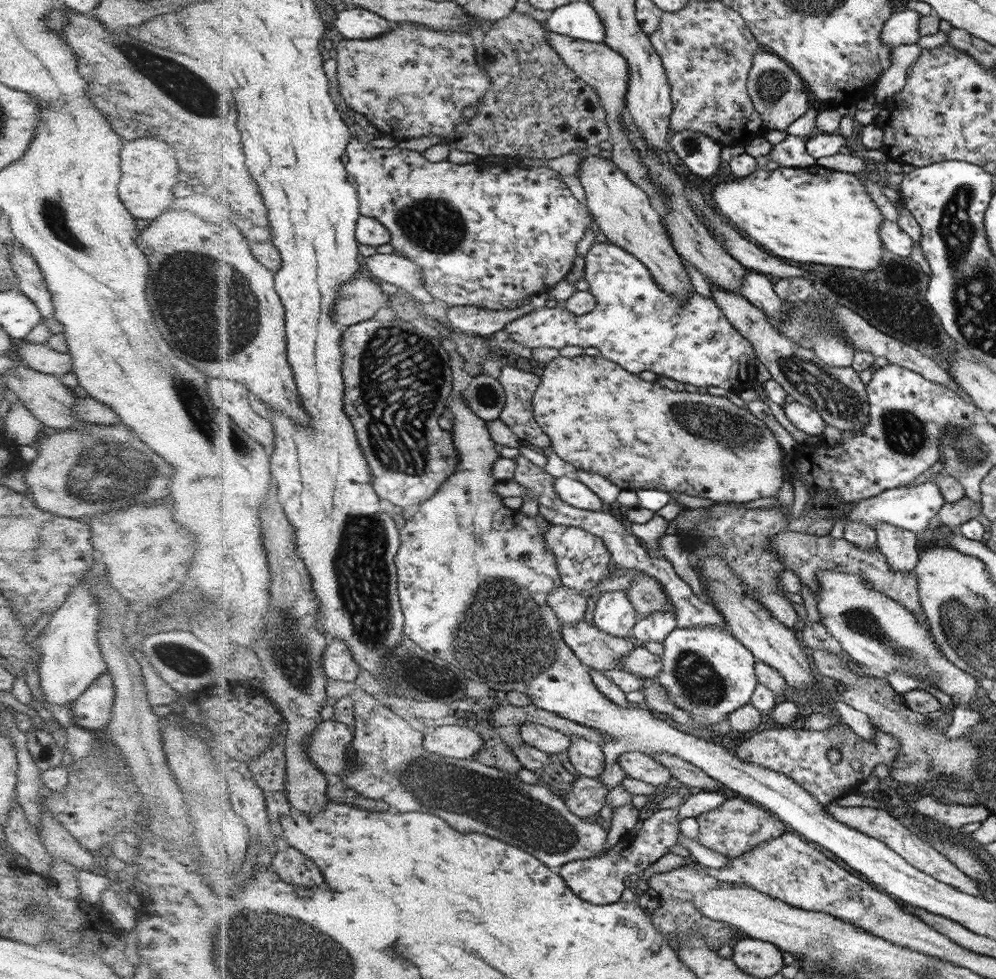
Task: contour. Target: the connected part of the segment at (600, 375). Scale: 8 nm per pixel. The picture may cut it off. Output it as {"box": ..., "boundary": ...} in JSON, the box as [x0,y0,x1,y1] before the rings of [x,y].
{"box":[533,355,784,502],"boundary":[[[578,355],[574,357],[558,357],[546,364],[544,373],[540,377],[541,384],[537,393],[533,396],[533,410],[536,413],[537,422],[541,429],[551,438],[551,447],[562,460],[569,462],[577,469],[584,469],[588,472],[599,474],[608,478],[621,490],[661,490],[669,494],[684,492],[690,496],[701,496],[719,502],[750,502],[758,498],[776,496],[783,483],[784,470],[782,470],[782,457],[784,450],[780,450],[776,438],[772,432],[764,426],[762,420],[758,420],[754,414],[744,407],[734,405],[730,399],[720,396],[711,396],[705,391],[699,392],[672,392],[662,388],[656,381],[644,381],[639,375],[627,371],[618,363],[602,356]]]}

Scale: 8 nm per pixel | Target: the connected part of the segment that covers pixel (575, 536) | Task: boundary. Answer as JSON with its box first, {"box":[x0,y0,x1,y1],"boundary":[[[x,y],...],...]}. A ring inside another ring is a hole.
{"box":[545,526,612,593],"boundary":[[[549,526],[545,530],[545,543],[557,558],[564,586],[580,593],[594,590],[605,576],[609,562],[612,560],[611,552],[602,539],[576,527]]]}

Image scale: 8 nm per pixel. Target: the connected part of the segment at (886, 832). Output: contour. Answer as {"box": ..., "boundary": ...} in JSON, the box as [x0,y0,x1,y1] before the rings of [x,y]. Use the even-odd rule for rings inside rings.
{"box":[825,802,980,896],"boundary":[[[836,802],[825,805],[825,811],[836,818],[838,822],[844,822],[848,826],[852,826],[854,830],[861,831],[862,834],[870,835],[870,838],[876,838],[880,842],[886,843],[889,847],[893,848],[906,862],[913,864],[920,871],[925,874],[932,875],[934,879],[940,882],[948,883],[958,890],[970,893],[971,895],[978,896],[980,888],[976,880],[970,879],[966,874],[962,873],[957,866],[949,861],[943,854],[940,854],[930,842],[924,841],[916,832],[906,827],[897,816],[894,816],[887,807],[844,807],[838,805]]]}

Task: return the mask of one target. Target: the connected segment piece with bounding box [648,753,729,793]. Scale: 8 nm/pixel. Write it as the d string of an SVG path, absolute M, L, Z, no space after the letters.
M650 753L648 755L651 755L656 762L663 764L670 771L671 776L676 777L688 787L696 788L696 790L698 788L698 791L704 789L729 793L726 786L723 786L721 782L714 780L701 768L694 766L691 762L679 756L668 753Z

